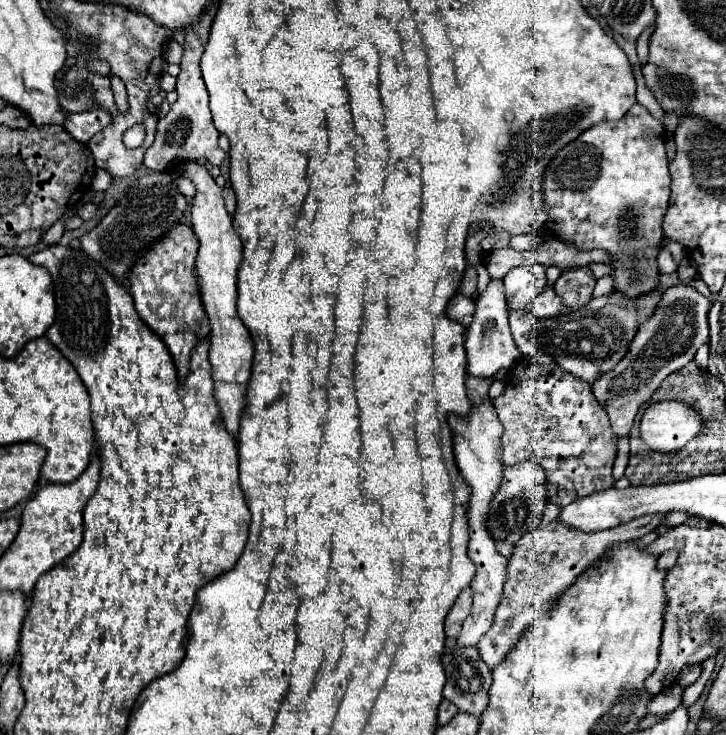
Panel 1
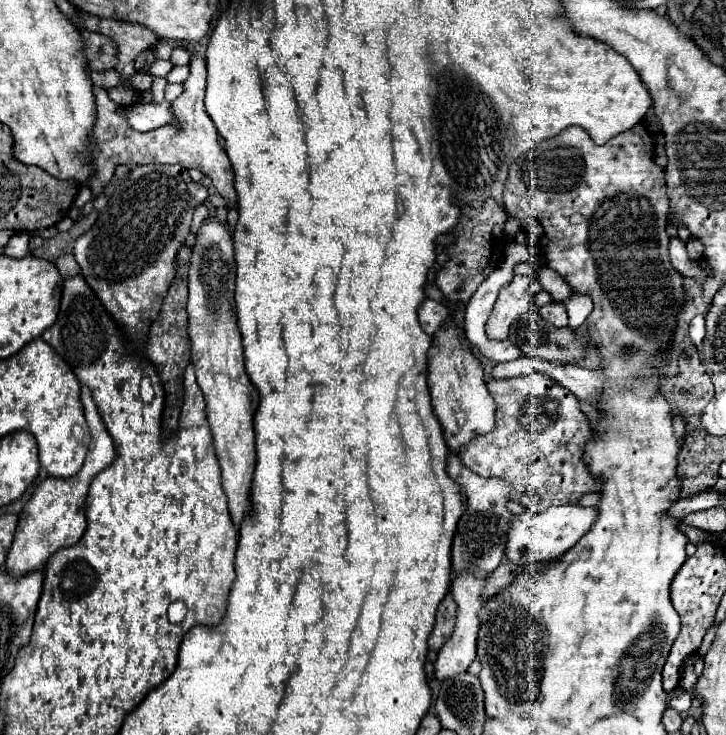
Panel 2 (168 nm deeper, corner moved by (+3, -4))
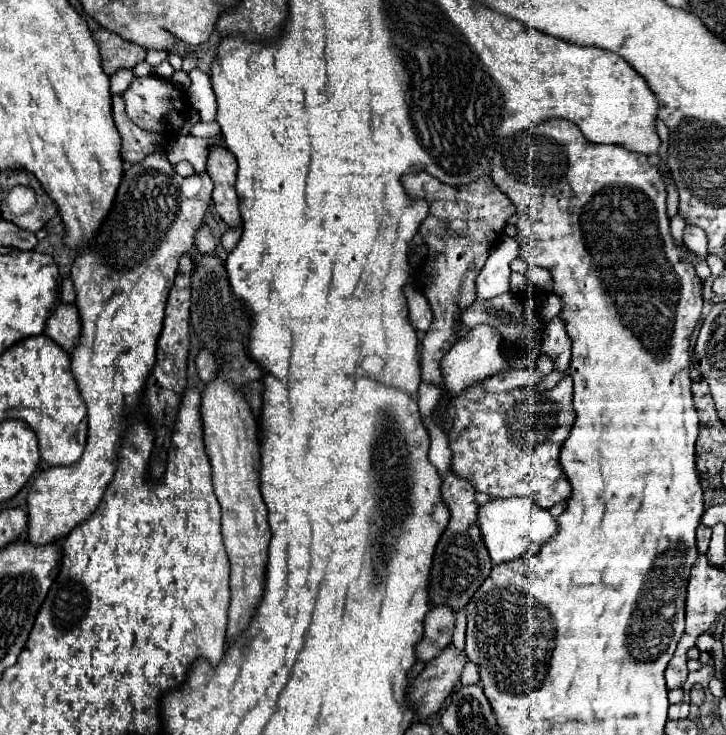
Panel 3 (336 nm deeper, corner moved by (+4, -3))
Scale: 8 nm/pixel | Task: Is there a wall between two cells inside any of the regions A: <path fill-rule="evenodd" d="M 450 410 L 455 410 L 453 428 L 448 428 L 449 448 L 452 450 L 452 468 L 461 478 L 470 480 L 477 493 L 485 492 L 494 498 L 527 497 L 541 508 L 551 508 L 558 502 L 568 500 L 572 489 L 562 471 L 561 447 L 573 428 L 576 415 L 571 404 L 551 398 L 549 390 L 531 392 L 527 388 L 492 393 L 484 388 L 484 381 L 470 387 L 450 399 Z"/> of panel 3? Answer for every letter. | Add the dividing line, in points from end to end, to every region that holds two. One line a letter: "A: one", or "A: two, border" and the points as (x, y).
A: one

